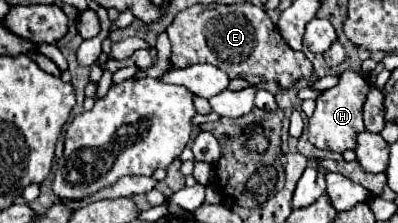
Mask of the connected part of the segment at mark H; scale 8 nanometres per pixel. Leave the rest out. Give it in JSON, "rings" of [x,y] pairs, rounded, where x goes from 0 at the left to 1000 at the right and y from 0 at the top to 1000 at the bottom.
{"rings":[[[862,323],[857,359],[842,395],[822,404],[802,448],[791,511],[781,520],[781,646],[807,673],[837,673],[837,682],[867,682],[892,664],[892,601],[912,592],[912,457],[927,422],[927,368],[902,341],[897,323]]]}

